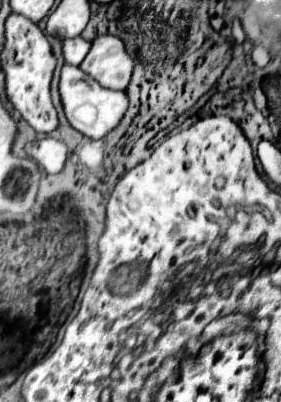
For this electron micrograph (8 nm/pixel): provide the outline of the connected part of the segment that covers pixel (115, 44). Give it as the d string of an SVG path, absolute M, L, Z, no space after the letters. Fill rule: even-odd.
M98 35L80 69L108 89L126 89L130 85L134 61L126 45L116 35Z

